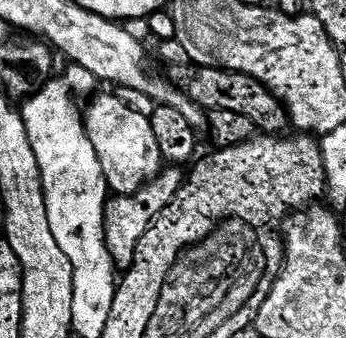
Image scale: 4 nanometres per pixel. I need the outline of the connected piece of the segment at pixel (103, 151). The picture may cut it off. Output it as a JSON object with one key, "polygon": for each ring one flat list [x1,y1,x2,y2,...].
{"polygon":[[116,96,91,97,92,105,83,113,84,125,90,142,94,142,94,154,102,162,102,174,109,189,117,196,132,196,145,188,162,170,165,163,154,138,154,126,147,115,131,108]]}

